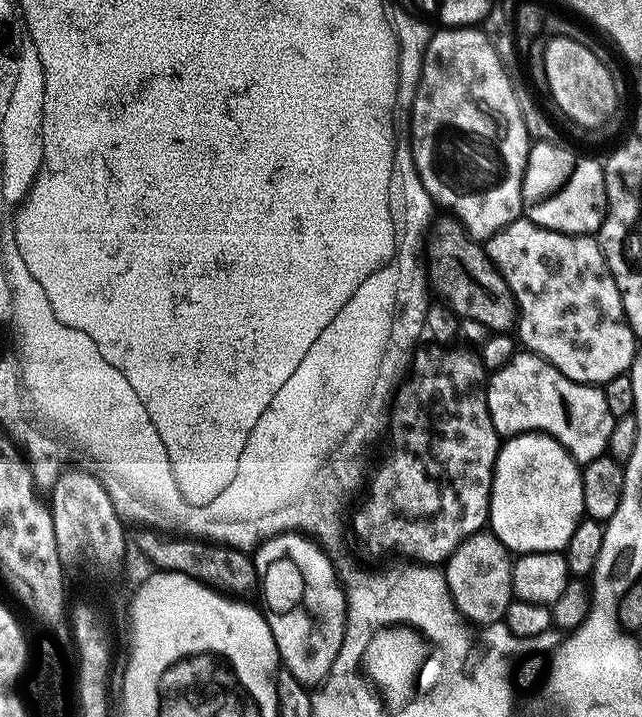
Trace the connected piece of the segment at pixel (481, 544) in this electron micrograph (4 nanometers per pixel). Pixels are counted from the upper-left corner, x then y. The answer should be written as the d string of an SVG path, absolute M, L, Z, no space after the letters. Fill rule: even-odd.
M481 530L466 537L453 550L442 571L448 583L448 592L464 619L476 626L503 621L506 610L514 599L513 563L513 553L490 530Z

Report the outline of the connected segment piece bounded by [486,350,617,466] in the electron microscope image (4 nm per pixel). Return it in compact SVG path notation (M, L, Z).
M517 351L506 366L495 369L487 377L488 409L494 430L501 438L511 438L525 432L553 436L583 466L605 455L617 417L610 414L606 398L599 387L579 384L562 374L555 364L543 360L535 352Z

